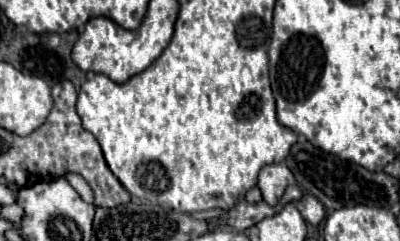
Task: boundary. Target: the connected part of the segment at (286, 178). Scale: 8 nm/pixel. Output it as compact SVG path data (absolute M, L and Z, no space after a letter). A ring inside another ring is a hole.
M284 163L266 165L258 175L258 189L268 205L276 205L276 201L282 197L282 189L286 189L288 183L296 183L296 179L292 173L288 175L288 167Z

